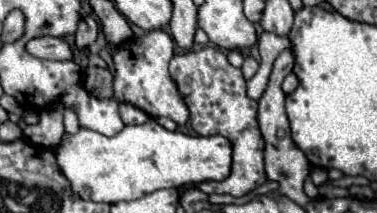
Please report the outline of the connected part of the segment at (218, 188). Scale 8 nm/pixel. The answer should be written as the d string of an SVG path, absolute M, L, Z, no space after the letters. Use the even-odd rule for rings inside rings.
M201 48L185 54L173 56L169 64L171 76L189 106L191 112L191 126L201 136L221 134L231 140L233 144L233 168L231 176L223 182L203 182L199 190L205 194L231 194L231 196L245 196L251 190L263 186L267 182L265 168L263 168L263 136L257 126L257 102L247 96L245 78L239 68L231 66L227 54L219 48Z

